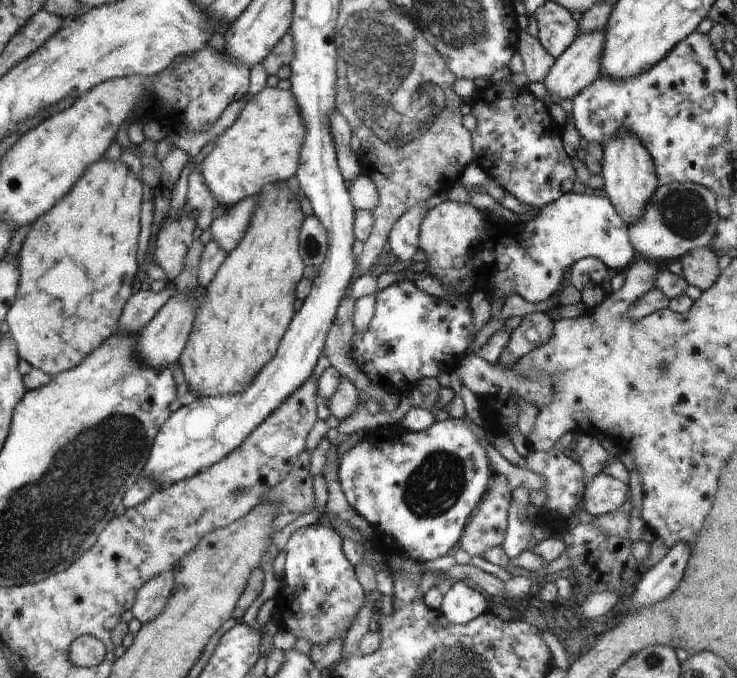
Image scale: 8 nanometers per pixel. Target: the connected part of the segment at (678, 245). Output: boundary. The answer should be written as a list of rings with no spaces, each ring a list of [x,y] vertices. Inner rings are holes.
[[[696,183],[659,184],[643,218],[629,227],[629,239],[636,254],[648,260],[678,260],[692,249],[710,248],[720,221],[717,196],[713,190]]]

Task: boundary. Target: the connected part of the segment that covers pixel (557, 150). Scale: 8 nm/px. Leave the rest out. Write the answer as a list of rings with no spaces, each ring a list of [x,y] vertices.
[[[512,72],[508,77],[501,79],[500,81],[494,82],[488,79],[484,86],[475,89],[475,93],[472,95],[471,102],[468,109],[468,114],[471,114],[476,118],[478,122],[476,128],[473,130],[473,142],[476,145],[476,153],[478,160],[476,164],[480,164],[483,170],[493,179],[498,180],[498,184],[510,193],[514,198],[517,198],[520,202],[529,204],[534,208],[534,214],[538,214],[540,210],[552,205],[556,202],[556,198],[564,196],[564,192],[572,191],[572,184],[576,182],[576,174],[574,174],[574,166],[572,166],[572,160],[568,158],[568,154],[564,152],[564,142],[562,142],[562,126],[556,124],[556,121],[550,118],[548,114],[547,104],[544,104],[539,97],[536,97],[531,91],[527,89],[527,86],[521,87],[510,82],[510,76],[513,75]]]

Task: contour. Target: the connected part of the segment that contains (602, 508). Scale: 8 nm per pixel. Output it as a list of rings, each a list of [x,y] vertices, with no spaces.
[[[594,475],[586,485],[582,510],[600,516],[618,510],[628,496],[629,485],[617,476]]]

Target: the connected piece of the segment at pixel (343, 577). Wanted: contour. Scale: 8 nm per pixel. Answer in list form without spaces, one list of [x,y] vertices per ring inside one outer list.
[[[317,524],[294,531],[286,544],[284,597],[275,608],[278,630],[289,630],[298,639],[323,645],[344,637],[367,597],[346,558],[343,538],[334,528]]]

